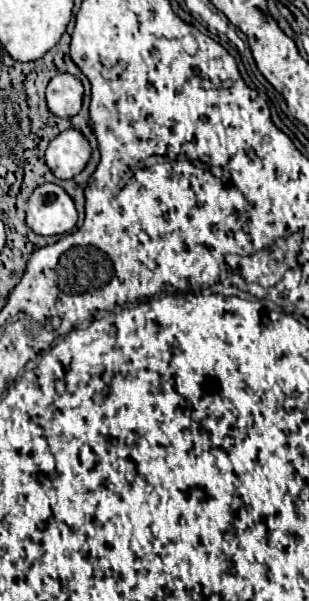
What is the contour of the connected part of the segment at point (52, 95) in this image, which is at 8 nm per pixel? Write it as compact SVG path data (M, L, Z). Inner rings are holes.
M57 74L47 86L47 106L59 118L73 118L81 110L83 84L71 74Z

